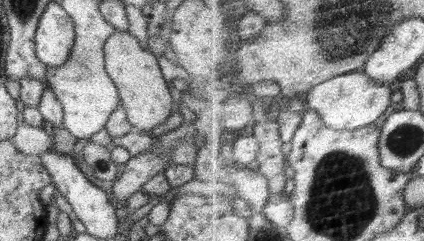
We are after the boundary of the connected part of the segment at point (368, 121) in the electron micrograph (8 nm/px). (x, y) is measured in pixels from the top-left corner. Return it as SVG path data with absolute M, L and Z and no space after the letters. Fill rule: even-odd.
M364 70L349 74L317 85L304 97L304 111L316 110L322 115L325 125L336 130L358 130L376 123L392 105L394 89L372 79Z

